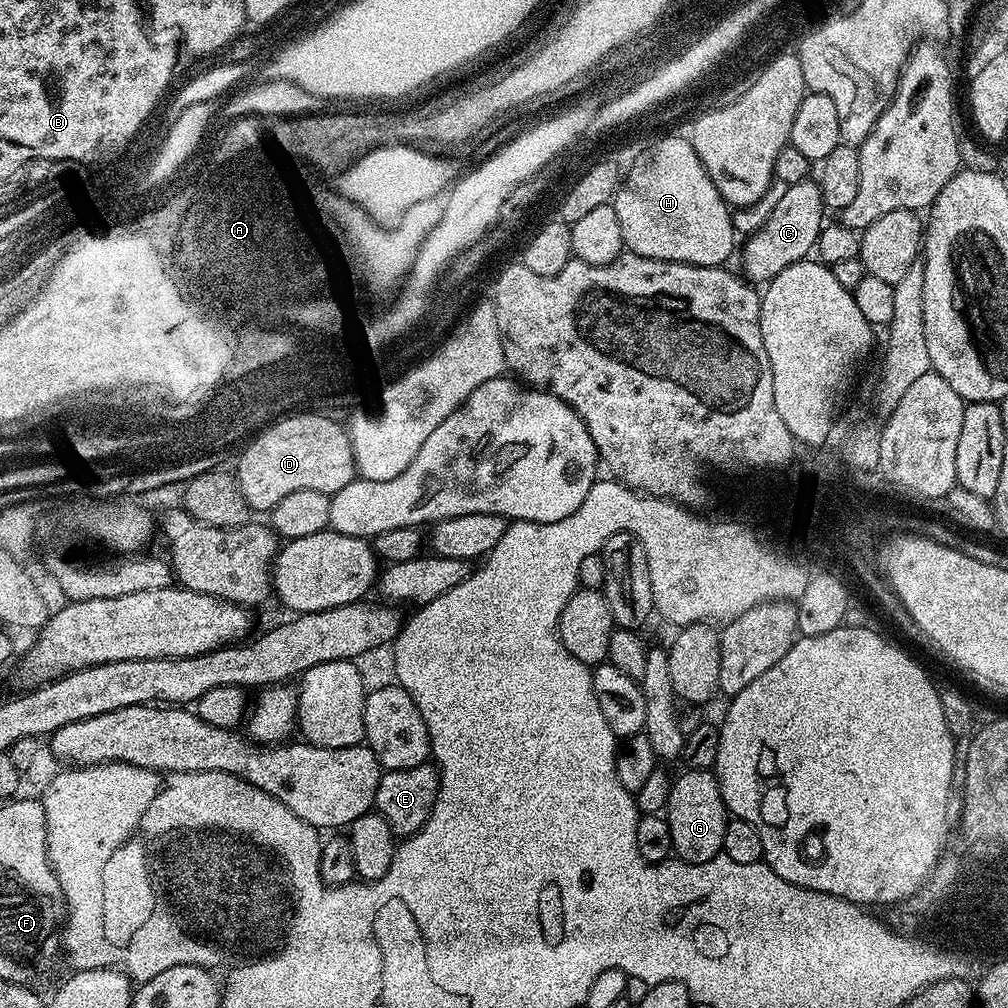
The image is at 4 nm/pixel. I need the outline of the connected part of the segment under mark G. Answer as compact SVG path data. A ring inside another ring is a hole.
M688 768L680 777L672 780L666 819L670 826L673 853L685 864L710 862L721 855L730 813L724 807L720 784L709 769Z

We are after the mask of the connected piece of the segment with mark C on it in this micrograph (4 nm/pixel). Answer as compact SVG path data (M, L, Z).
M807 178L783 189L780 201L764 220L764 225L744 244L744 272L749 281L767 282L773 280L782 270L805 259L815 249L820 229L826 223L824 199L820 185L815 179Z

